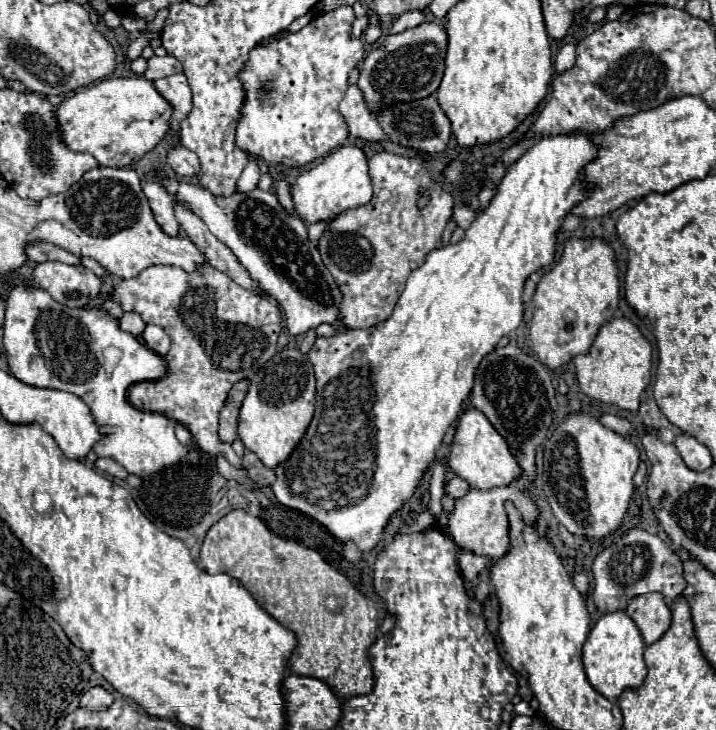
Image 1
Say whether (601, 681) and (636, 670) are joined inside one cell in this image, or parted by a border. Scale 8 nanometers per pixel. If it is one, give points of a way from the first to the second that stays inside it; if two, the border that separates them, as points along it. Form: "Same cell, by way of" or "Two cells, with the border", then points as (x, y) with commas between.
Same cell, by way of (603, 669), (636, 662)

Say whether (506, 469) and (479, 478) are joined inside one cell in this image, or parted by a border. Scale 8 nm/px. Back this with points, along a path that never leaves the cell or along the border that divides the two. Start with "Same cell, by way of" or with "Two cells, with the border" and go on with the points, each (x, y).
Same cell, by way of (491, 470)

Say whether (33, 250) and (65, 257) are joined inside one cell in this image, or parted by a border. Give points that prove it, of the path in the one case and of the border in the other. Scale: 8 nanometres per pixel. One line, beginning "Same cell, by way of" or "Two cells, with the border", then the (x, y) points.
Same cell, by way of (56, 251)

